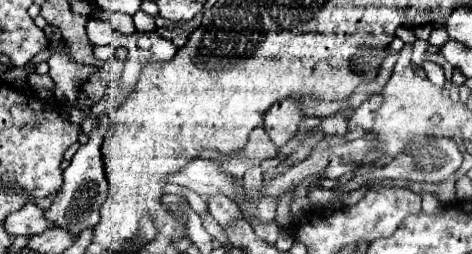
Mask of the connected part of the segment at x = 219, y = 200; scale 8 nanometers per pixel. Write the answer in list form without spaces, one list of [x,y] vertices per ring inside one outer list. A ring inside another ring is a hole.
[[[210,196],[208,198],[208,206],[210,206],[210,214],[214,216],[214,220],[226,228],[228,224],[232,224],[234,220],[242,218],[242,210],[240,210],[240,202],[232,200],[228,196]]]

